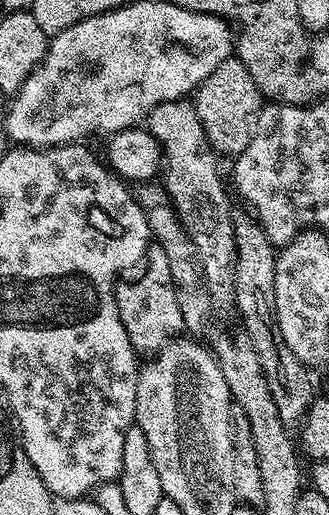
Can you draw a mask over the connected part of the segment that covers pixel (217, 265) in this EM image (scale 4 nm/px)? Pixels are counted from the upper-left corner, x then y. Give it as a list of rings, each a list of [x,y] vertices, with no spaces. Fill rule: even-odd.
[[[188,98],[176,99],[153,109],[147,120],[147,130],[157,138],[157,143],[161,147],[161,154],[164,156],[163,186],[169,195],[169,202],[177,211],[183,229],[189,234],[189,240],[193,243],[193,250],[199,260],[200,270],[203,272],[203,286],[218,308],[232,308],[236,304],[233,288],[235,285],[233,266],[237,260],[237,246],[233,235],[235,219],[234,216],[229,216],[229,195],[225,192],[225,183],[221,180],[220,169],[217,168],[218,152],[213,150],[206,139],[196,106]]]

